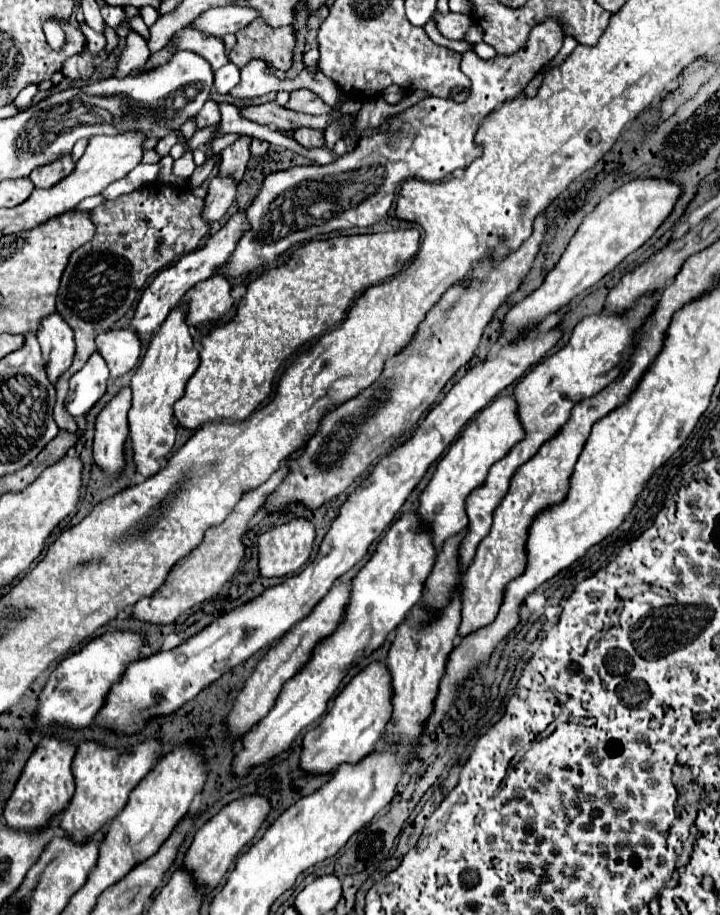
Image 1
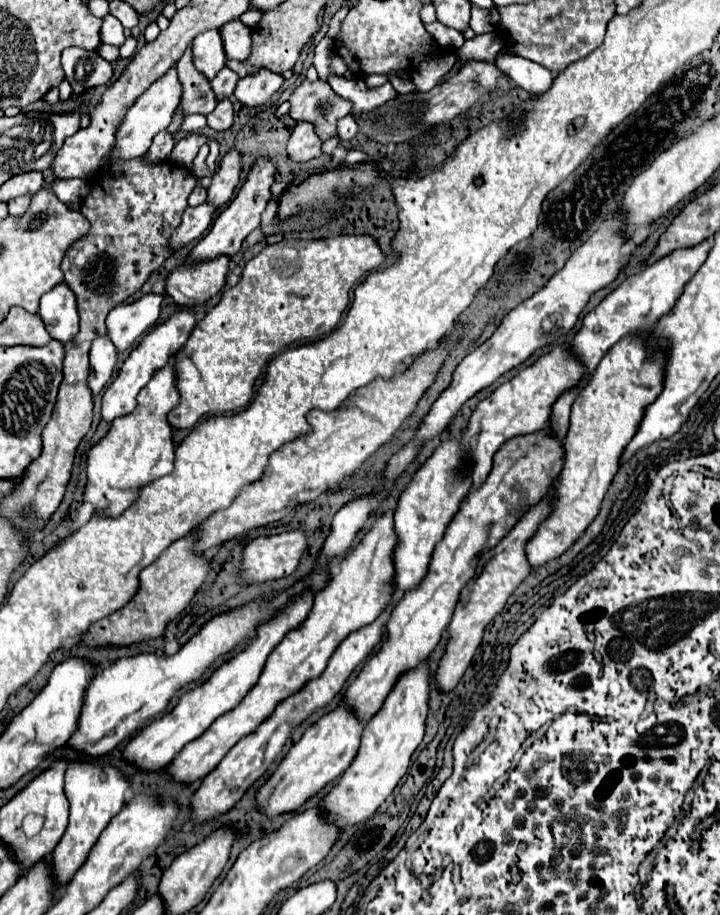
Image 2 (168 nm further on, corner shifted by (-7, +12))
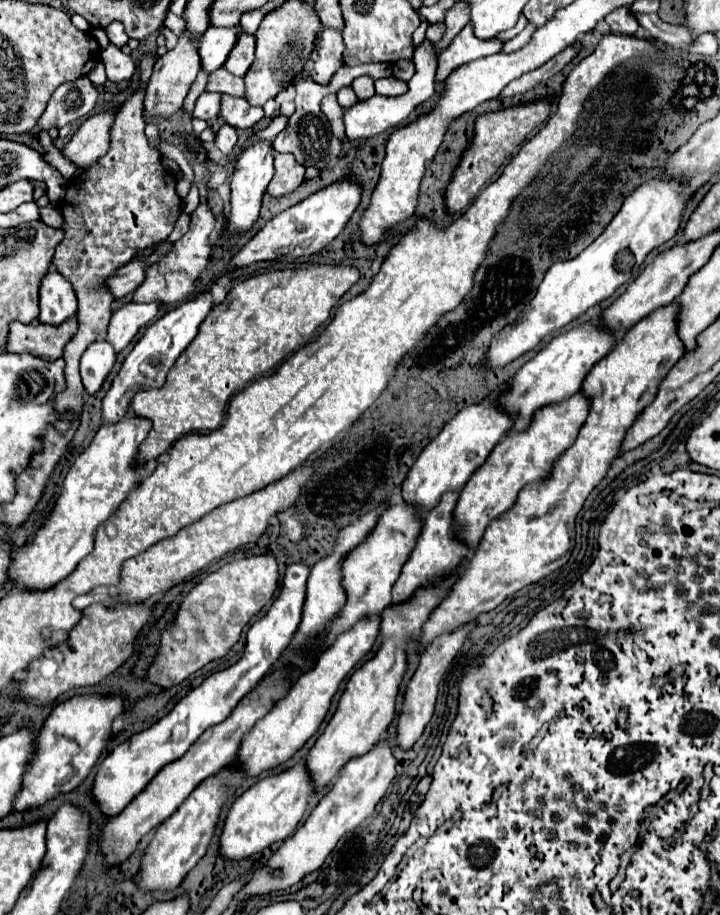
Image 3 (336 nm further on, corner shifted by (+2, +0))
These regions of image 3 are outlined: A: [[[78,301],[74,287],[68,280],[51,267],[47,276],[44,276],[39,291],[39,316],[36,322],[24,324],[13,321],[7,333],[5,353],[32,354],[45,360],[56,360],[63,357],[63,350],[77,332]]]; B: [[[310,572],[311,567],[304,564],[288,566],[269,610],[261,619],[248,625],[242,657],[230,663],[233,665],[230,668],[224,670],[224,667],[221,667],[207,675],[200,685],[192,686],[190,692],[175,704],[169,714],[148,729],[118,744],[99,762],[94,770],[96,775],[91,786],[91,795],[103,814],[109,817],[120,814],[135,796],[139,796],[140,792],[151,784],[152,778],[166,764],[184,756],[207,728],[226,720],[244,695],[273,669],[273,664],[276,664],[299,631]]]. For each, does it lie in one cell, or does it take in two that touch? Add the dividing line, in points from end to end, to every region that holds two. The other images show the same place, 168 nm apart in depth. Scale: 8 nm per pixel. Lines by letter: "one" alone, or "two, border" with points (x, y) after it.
A: two, border (74, 314), (58, 326), (36, 322)
B: one

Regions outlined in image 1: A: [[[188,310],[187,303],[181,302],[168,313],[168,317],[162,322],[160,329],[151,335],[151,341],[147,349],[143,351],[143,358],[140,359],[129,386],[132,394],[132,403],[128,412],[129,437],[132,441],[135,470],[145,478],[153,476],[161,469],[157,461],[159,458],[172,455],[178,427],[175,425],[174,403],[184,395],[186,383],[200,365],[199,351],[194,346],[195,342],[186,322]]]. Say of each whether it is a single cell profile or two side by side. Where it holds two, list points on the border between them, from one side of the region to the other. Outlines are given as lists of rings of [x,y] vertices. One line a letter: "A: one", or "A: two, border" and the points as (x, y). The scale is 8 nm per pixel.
A: one

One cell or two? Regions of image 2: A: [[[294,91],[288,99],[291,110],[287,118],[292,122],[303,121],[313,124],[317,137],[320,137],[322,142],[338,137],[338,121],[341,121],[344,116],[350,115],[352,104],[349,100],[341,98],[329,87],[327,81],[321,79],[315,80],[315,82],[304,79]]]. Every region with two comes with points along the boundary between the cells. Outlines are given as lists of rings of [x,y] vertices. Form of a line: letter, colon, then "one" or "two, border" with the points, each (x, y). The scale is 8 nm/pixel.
A: one

